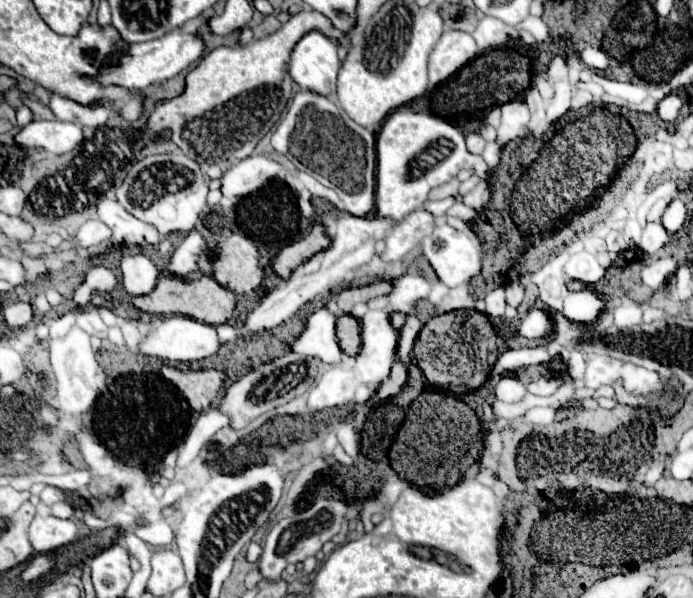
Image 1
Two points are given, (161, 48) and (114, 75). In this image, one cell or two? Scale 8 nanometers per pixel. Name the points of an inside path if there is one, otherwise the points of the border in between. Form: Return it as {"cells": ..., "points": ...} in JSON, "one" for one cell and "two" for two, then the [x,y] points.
{"cells":"one","points":[[143,67]]}

